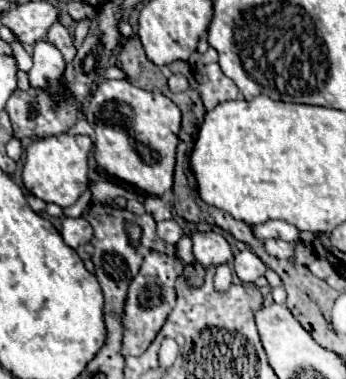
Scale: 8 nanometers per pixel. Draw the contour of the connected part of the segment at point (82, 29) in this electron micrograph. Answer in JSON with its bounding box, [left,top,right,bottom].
[75,16,95,46]

